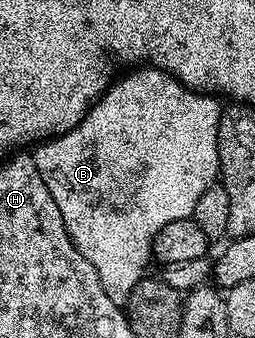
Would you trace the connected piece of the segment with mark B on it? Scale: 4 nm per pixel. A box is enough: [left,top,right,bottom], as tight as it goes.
[35,66,222,305]

